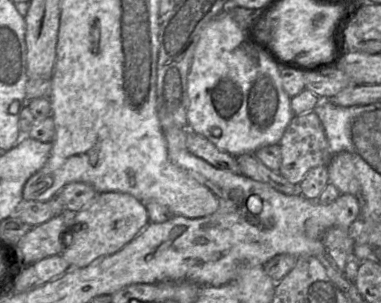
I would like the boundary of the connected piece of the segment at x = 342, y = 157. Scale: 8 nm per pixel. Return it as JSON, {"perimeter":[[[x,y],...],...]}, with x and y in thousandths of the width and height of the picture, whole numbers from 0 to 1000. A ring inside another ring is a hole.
{"perimeter":[[[900,498],[869,515],[861,541],[861,604],[877,611],[892,640],[924,640],[937,650],[945,607],[932,587],[932,551],[921,505]]]}

